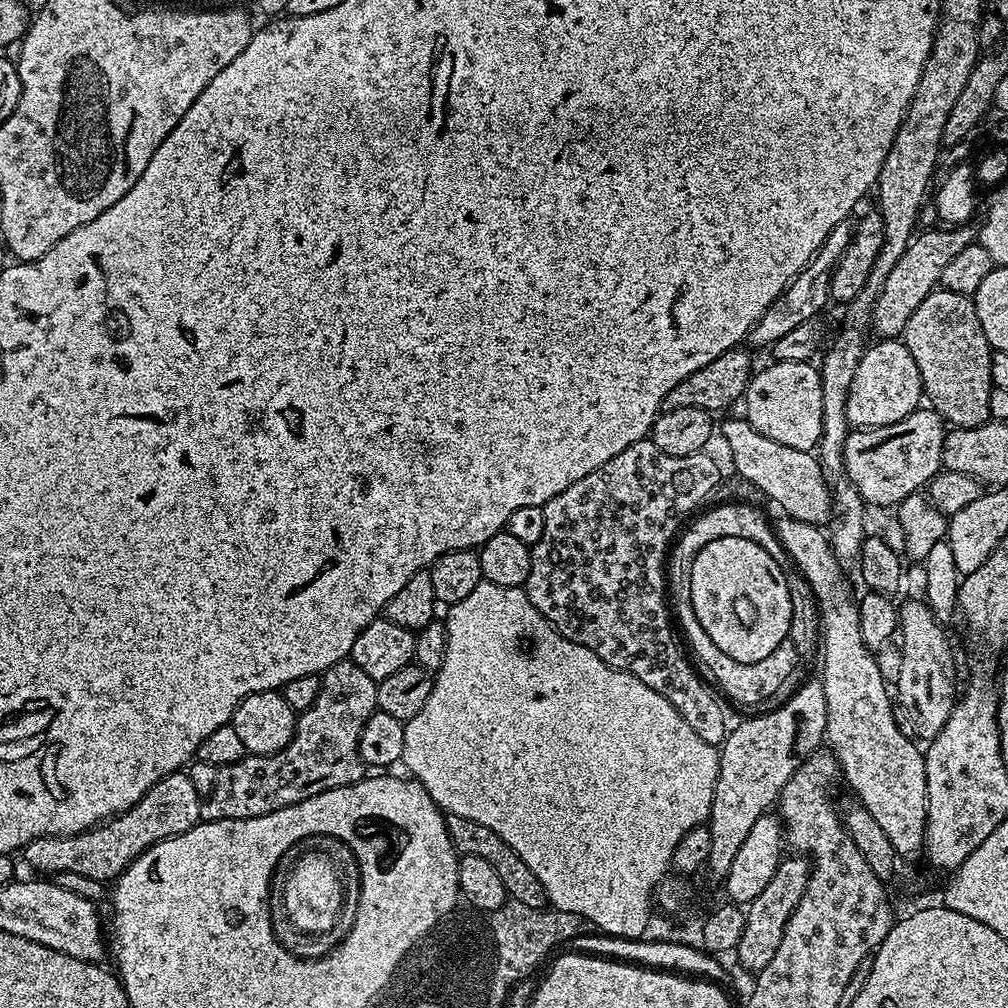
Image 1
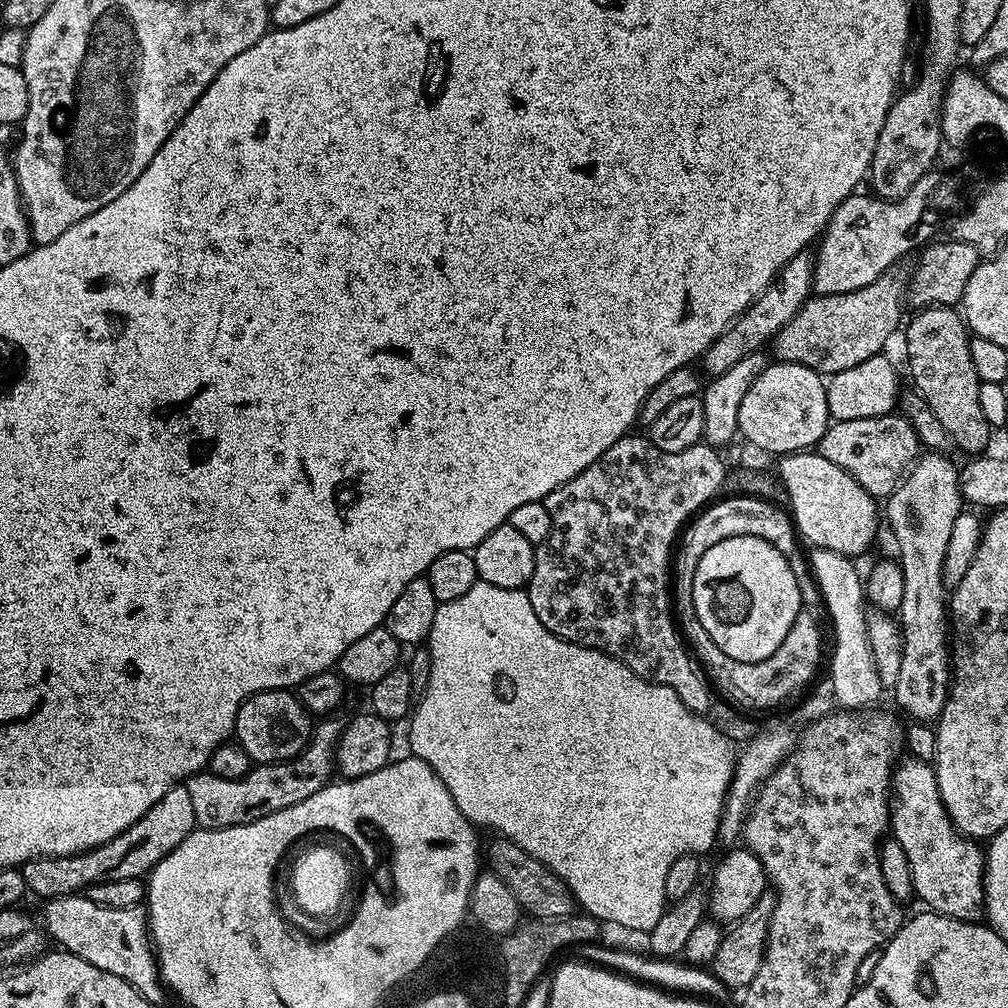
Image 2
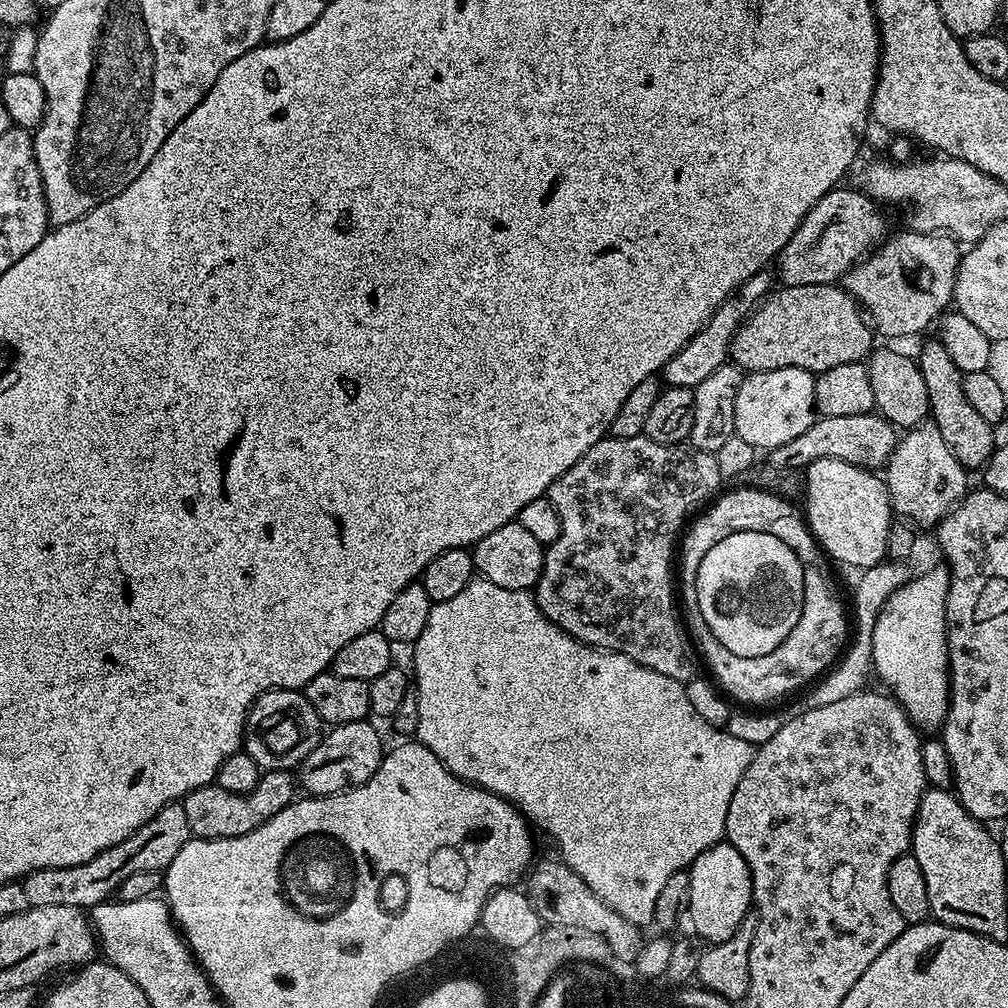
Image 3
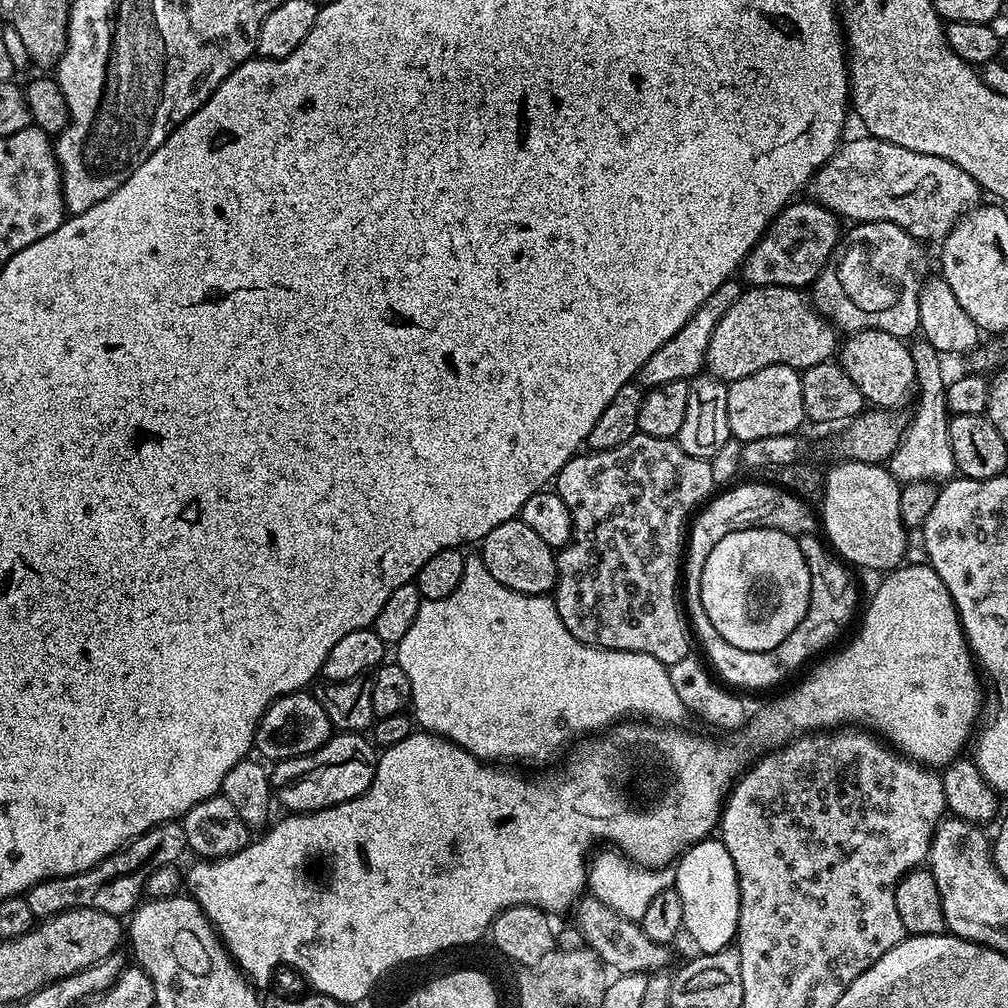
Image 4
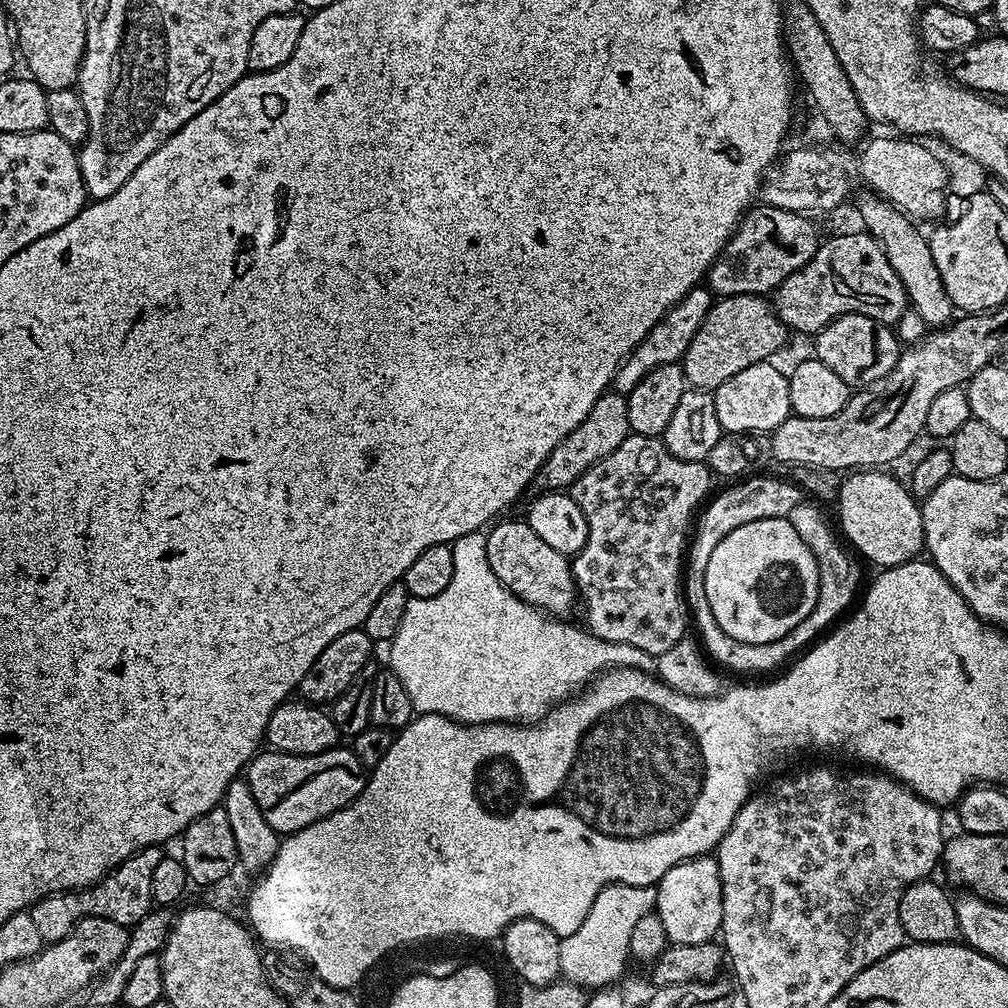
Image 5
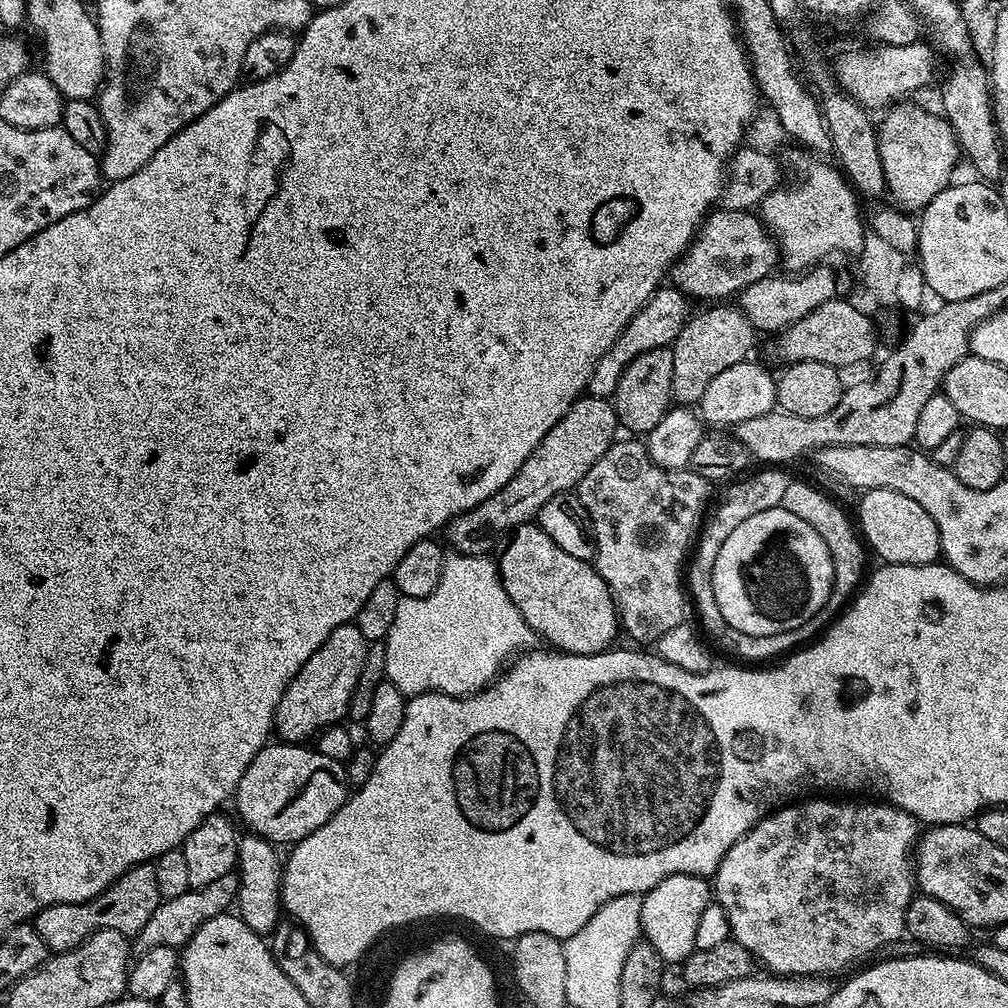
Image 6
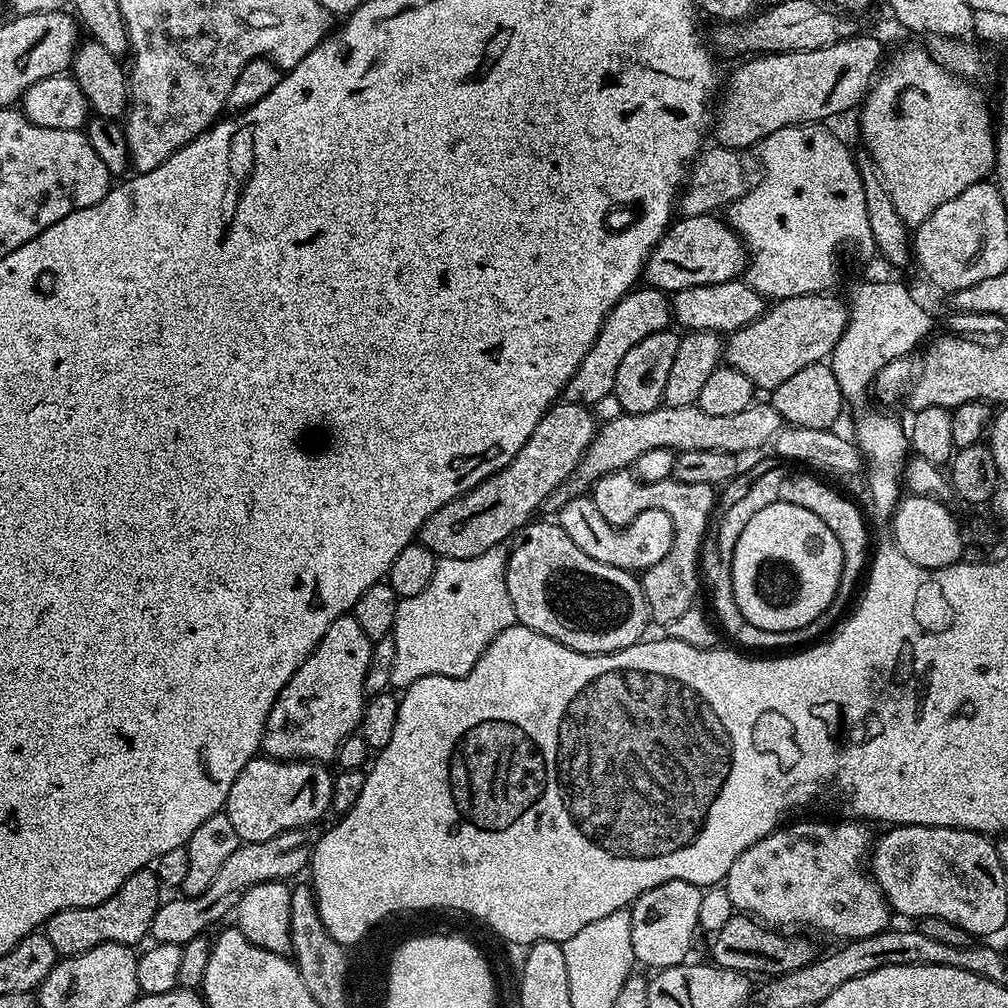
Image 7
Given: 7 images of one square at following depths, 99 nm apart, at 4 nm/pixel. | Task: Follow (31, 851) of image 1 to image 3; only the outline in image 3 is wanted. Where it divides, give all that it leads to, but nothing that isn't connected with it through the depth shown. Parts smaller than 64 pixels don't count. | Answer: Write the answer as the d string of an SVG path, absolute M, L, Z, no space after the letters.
M183 803L167 804L150 822L146 822L130 838L118 842L118 846L110 846L110 850L102 850L90 862L82 862L78 866L50 866L42 870L34 870L22 883L26 890L26 902L31 907L38 906L74 906L81 910L91 910L96 904L103 904L111 894L119 893L120 884L130 878L130 874L139 874L141 870L154 870L163 873L178 858L178 850L193 839L190 822L186 818Z

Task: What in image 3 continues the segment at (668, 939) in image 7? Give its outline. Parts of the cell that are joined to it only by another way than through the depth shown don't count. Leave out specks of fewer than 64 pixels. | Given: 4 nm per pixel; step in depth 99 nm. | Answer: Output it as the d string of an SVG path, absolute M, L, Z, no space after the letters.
M727 842L716 844L713 848L707 848L698 858L693 860L687 869L690 878L690 898L688 899L687 919L692 919L692 928L701 936L708 940L709 945L721 944L726 942L738 930L738 926L744 921L744 917L749 915L753 907L752 902L752 879L750 870L746 866L746 858L734 850L734 846Z

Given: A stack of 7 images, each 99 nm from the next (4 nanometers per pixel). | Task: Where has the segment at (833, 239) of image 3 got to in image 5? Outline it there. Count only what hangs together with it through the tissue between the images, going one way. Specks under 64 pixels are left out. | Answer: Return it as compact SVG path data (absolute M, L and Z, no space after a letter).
M766 203L753 206L740 218L740 226L733 232L731 238L724 243L724 248L718 258L708 267L706 284L717 297L737 296L750 294L764 296L775 293L776 287L790 274L802 270L810 258L814 258L816 248L822 243L821 237L816 237L816 228L811 224L809 217L803 212L791 212L775 208Z

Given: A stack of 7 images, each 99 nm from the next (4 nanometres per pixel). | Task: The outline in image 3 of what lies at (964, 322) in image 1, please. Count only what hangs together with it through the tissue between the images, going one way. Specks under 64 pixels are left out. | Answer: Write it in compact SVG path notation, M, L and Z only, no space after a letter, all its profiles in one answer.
M932 338L932 341L921 350L918 355L920 373L928 387L928 407L930 409L931 423L946 438L946 446L958 458L958 462L966 470L983 469L988 463L992 453L998 447L998 439L994 433L993 425L986 422L986 418L980 417L974 406L966 399L966 393L962 390L962 373L958 366L954 366L954 358L946 352L946 346L942 346L939 339Z

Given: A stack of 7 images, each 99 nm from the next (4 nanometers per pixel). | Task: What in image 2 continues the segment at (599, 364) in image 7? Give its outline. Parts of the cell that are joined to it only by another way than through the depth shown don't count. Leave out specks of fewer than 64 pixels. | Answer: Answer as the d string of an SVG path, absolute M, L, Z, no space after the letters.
M811 251L799 252L790 262L781 268L771 286L748 307L748 311L737 316L731 326L705 350L702 357L703 371L709 372L709 377L716 377L726 373L732 366L736 366L742 358L751 352L759 352L767 342L775 341L776 336L802 310L802 306L813 295L812 290L812 262L814 256Z

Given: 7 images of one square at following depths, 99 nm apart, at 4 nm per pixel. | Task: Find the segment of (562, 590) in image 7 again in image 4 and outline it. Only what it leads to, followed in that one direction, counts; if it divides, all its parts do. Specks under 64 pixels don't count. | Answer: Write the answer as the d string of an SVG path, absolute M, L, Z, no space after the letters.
M519 518L502 522L486 534L478 548L484 558L486 570L510 590L525 592L531 596L542 596L551 593L556 586L556 558L554 550L530 530Z

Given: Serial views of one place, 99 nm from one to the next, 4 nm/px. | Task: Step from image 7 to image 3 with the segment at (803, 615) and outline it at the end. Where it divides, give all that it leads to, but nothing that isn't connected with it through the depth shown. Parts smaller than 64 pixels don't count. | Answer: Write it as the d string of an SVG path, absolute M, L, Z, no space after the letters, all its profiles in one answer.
M742 532L722 538L702 558L696 589L698 606L706 626L730 650L742 658L770 654L774 646L794 630L802 610L804 567L794 550L771 534Z

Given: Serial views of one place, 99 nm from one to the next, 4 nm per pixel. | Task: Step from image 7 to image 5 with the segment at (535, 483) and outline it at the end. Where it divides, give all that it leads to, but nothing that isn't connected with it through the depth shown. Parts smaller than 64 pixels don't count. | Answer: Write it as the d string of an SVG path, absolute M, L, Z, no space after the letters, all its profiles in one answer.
M615 390L603 392L598 402L594 402L594 410L590 410L584 421L570 430L570 434L566 434L566 438L562 438L562 442L546 458L546 462L540 467L539 483L544 483L543 487L548 490L571 489L573 482L583 472L590 470L590 466L606 458L606 454L614 454L614 450L618 450L618 446L622 446L622 442L630 434L626 418L627 401L627 395Z

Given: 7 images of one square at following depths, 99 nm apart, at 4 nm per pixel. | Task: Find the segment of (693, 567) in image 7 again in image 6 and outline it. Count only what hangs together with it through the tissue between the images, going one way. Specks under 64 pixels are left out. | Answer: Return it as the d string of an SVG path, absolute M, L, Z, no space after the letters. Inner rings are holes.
M620 438L612 443L610 450L606 450L606 454L602 454L602 458L598 458L590 470L586 470L586 478L582 478L574 491L592 523L596 556L604 559L612 568L624 568L624 576L607 577L608 588L616 597L623 631L628 631L636 640L656 642L668 630L685 623L687 616L684 615L690 612L690 596L686 591L685 580L686 561L706 516L704 507L708 504L710 481L688 468L662 469L651 460L643 439L624 439L628 440ZM647 528L657 528L660 531L660 541L657 544L651 544L644 537Z

